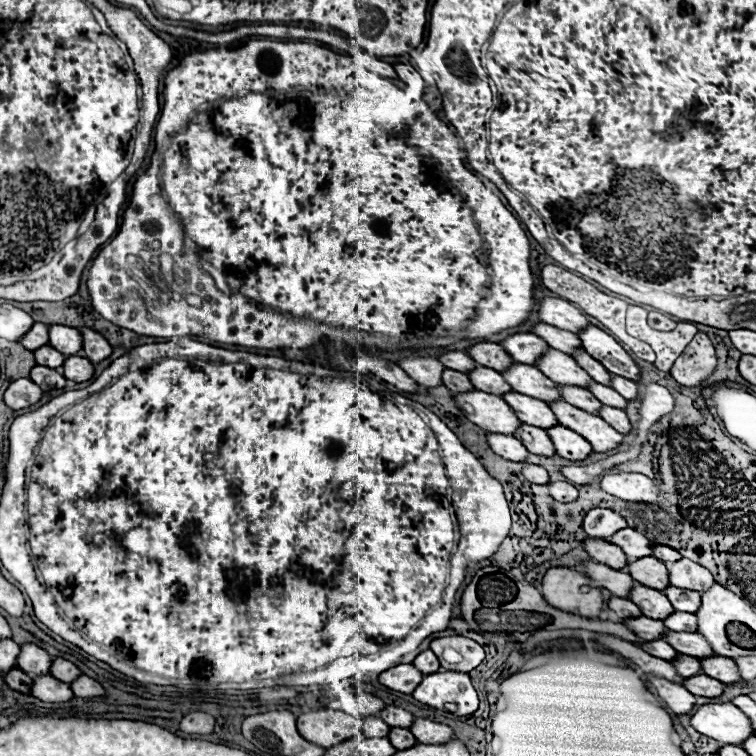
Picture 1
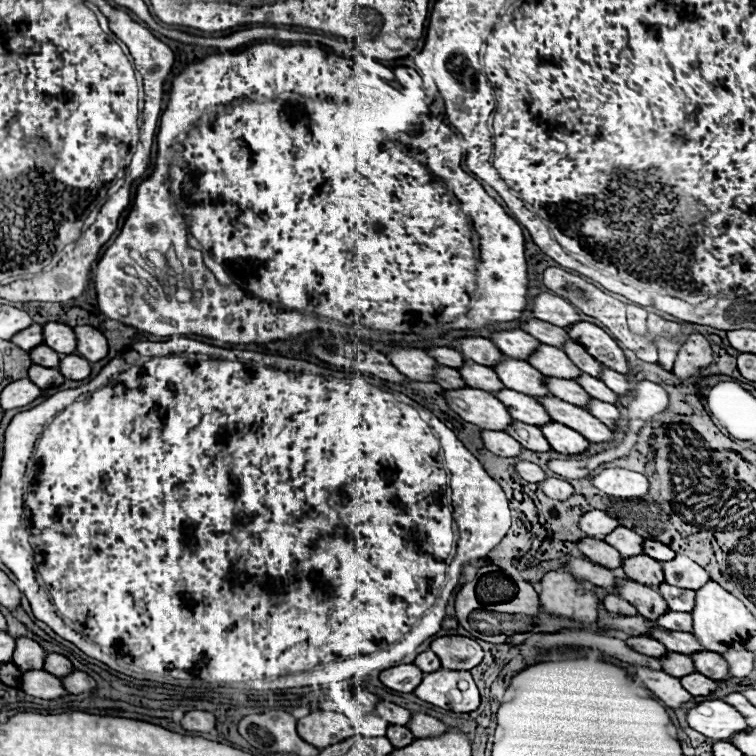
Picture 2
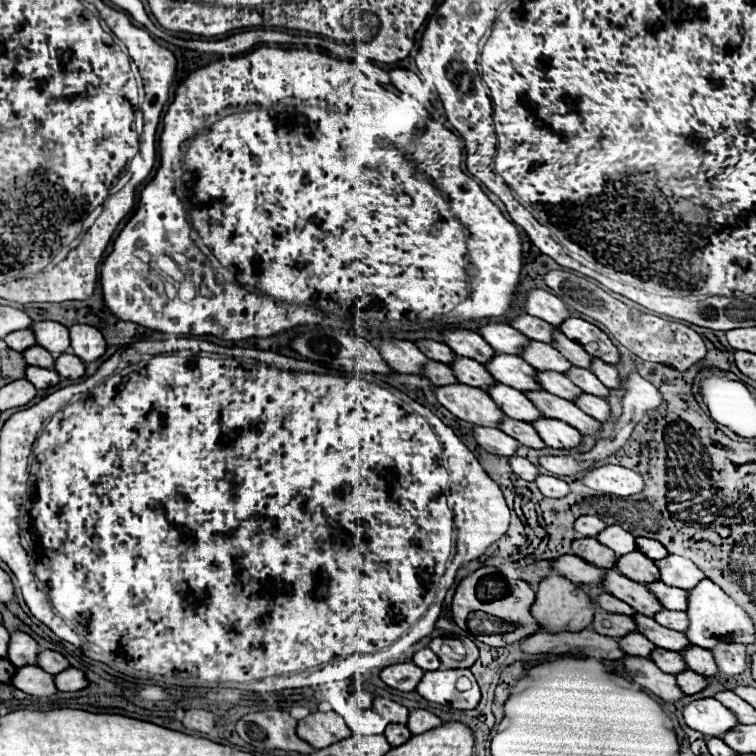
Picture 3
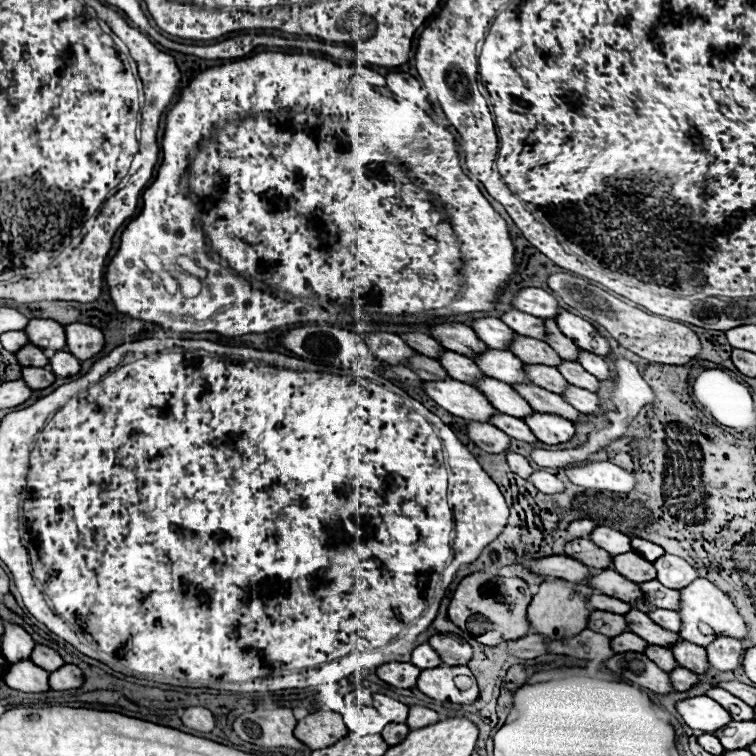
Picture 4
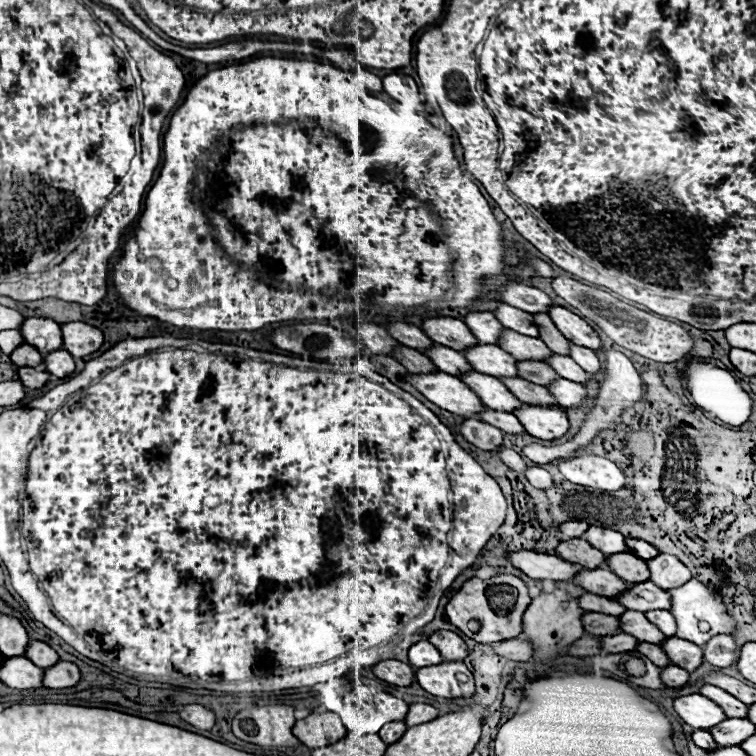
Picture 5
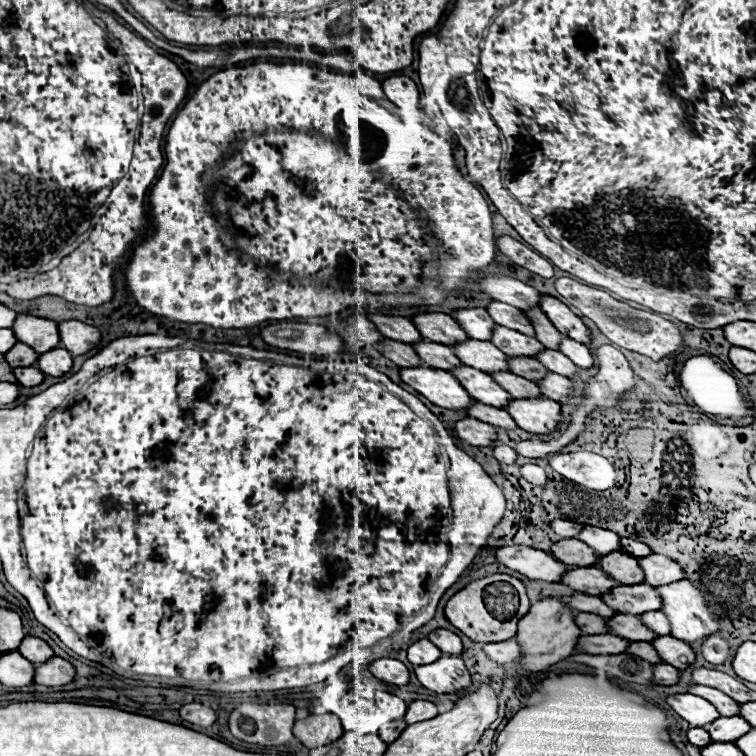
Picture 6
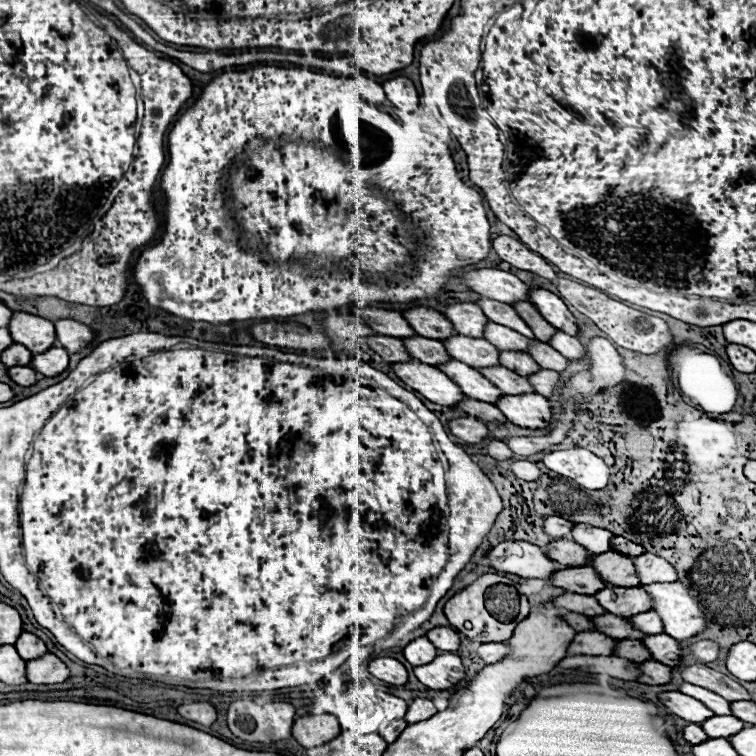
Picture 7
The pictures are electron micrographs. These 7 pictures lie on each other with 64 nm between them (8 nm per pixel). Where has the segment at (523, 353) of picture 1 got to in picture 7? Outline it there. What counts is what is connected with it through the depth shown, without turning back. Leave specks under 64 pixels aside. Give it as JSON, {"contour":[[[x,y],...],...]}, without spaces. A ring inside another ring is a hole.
{"contour":[[[452,304],[446,306],[444,314],[448,320],[452,320],[458,334],[472,336],[472,338],[484,338],[484,328],[488,324],[488,318],[476,304]]]}

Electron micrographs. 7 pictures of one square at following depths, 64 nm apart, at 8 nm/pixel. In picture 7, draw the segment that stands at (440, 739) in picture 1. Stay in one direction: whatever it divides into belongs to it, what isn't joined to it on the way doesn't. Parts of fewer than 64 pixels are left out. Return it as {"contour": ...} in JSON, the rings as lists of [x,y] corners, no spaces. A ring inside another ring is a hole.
{"contour":[[[416,698],[410,706],[408,706],[408,712],[406,712],[406,722],[408,724],[414,724],[414,722],[420,722],[420,720],[428,720],[436,714],[438,710],[434,708],[432,700],[426,700],[426,698]]]}

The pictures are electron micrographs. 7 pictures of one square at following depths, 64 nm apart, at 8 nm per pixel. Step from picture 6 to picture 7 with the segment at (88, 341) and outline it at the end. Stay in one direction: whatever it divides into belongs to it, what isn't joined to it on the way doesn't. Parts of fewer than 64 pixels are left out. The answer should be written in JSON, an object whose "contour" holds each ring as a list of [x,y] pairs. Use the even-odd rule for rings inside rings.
{"contour":[[[54,322],[54,326],[60,346],[66,348],[70,354],[80,352],[92,342],[92,330],[80,322]]]}

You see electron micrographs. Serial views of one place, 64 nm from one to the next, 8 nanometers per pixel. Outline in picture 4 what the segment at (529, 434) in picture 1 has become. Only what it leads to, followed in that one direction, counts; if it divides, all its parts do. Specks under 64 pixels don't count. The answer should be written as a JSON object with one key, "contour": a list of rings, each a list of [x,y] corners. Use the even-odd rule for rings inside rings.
{"contour":[[[496,414],[496,416],[490,418],[490,424],[500,428],[502,432],[506,432],[510,438],[516,438],[516,440],[522,440],[522,442],[528,442],[528,444],[538,442],[536,436],[532,434],[532,430],[528,428],[528,424],[520,418],[512,418],[508,414]]]}

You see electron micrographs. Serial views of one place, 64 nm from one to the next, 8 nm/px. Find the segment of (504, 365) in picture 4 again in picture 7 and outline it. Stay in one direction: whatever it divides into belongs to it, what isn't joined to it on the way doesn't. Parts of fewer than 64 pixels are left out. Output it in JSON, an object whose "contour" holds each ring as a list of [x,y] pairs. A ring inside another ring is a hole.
{"contour":[[[452,336],[444,340],[444,346],[452,358],[466,362],[472,368],[490,368],[500,366],[498,362],[498,348],[492,346],[484,338],[468,338],[468,336]]]}

